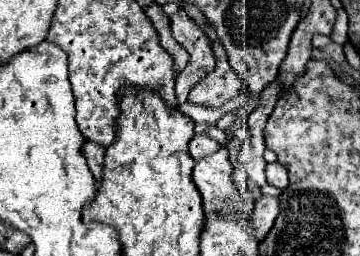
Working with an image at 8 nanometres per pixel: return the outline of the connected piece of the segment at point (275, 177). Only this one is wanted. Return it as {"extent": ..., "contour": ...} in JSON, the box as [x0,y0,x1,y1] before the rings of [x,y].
{"extent":[267,162,289,190],"contour":[[[273,162],[273,164],[267,164],[267,182],[271,186],[277,186],[279,190],[285,190],[289,186],[289,178],[287,178],[287,170],[279,164],[279,162]]]}

